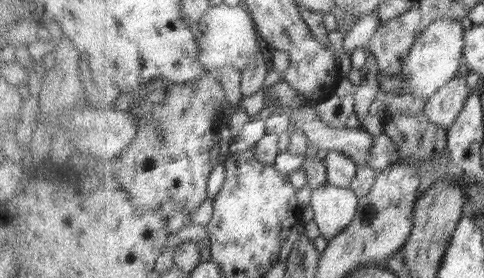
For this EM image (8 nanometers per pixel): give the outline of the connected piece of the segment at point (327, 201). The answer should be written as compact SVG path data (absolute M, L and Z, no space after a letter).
M328 182L312 190L309 205L325 240L336 238L353 223L359 202L359 195L351 187L338 187Z

